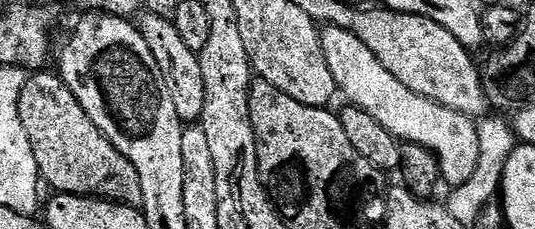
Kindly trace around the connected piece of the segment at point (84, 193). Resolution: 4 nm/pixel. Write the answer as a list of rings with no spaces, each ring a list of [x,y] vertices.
[[[37,71],[28,78],[19,99],[19,119],[23,119],[23,131],[31,143],[35,155],[37,171],[42,182],[45,181],[57,193],[73,193],[76,197],[95,197],[102,201],[116,201],[119,205],[140,206],[143,191],[139,187],[139,175],[135,167],[111,144],[87,119],[87,111],[79,107],[79,99],[62,83],[60,76],[53,71]]]

